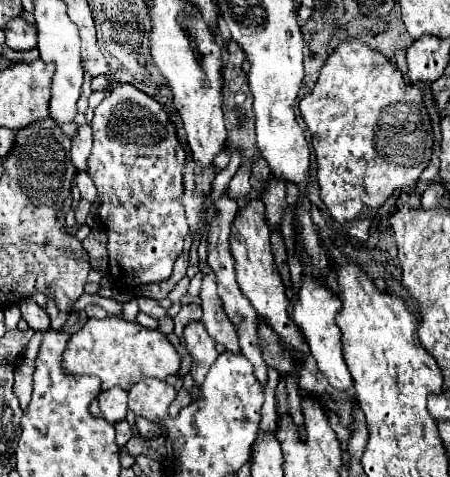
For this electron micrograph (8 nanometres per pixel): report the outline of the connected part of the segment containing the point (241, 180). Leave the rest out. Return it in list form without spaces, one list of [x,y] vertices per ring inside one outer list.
[[[245,163],[245,165],[239,167],[239,171],[235,173],[235,177],[231,179],[229,189],[227,189],[227,195],[229,195],[233,201],[237,201],[239,197],[247,197],[247,195],[249,195],[249,191],[251,191],[251,185],[249,185],[249,173],[251,173],[249,163]]]

